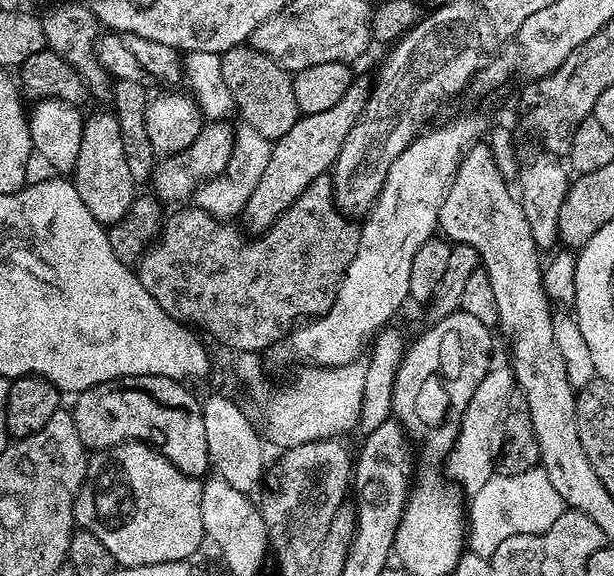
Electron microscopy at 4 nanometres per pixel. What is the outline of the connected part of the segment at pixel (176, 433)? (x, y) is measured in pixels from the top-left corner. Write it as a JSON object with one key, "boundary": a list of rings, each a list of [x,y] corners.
{"boundary":[[[160,375],[117,377],[115,381],[88,387],[73,398],[76,431],[90,451],[111,449],[126,441],[145,441],[184,475],[205,478],[211,466],[207,436],[204,435],[203,402],[194,398],[186,387],[183,382]]]}

